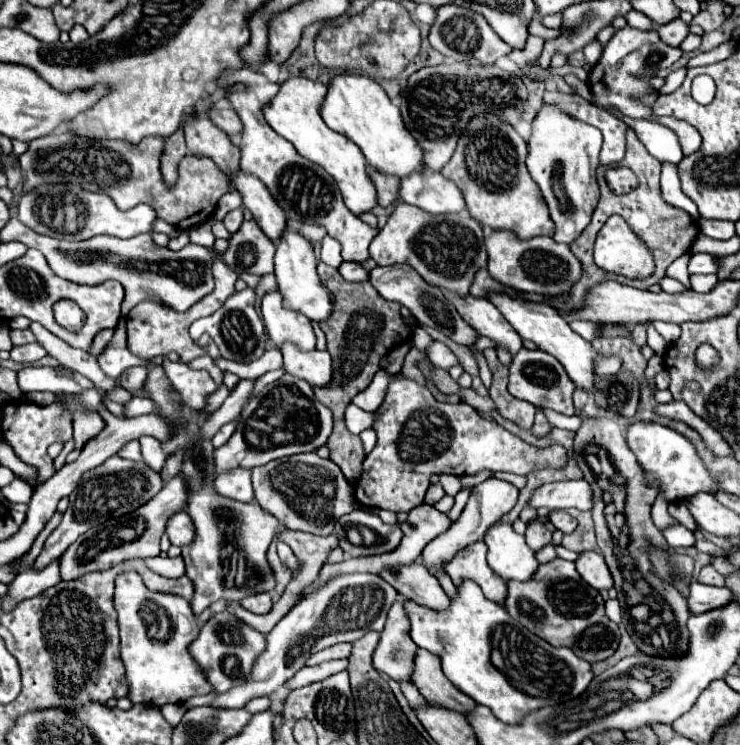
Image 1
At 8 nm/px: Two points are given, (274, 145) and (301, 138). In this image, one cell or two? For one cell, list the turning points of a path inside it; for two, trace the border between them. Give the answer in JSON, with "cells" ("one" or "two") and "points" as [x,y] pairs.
{"cells":"two","points":[[266,119],[273,131],[276,131],[287,141],[290,141],[290,144],[293,144],[303,157],[315,163]]}

